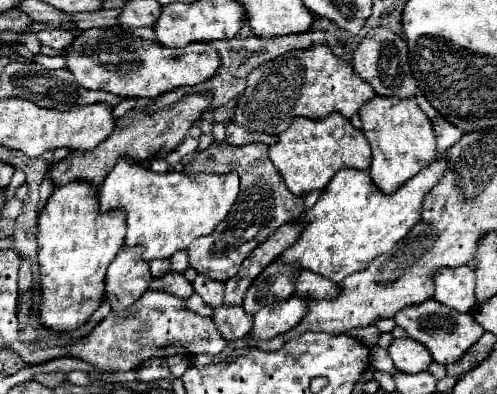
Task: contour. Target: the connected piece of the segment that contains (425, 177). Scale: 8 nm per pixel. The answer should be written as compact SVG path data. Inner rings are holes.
M417 93L415 99L433 123L437 135L437 159L413 179L409 179L403 187L399 187L393 195L383 195L373 185L369 171L341 169L325 187L317 203L309 211L305 211L303 217L299 217L299 221L305 221L307 225L303 227L299 239L283 251L281 261L287 261L287 265L301 265L303 269L341 283L347 275L367 269L367 265L377 255L387 253L419 221L423 197L431 191L433 185L437 185L437 181L443 177L443 171L447 169L445 151L453 143L457 143L463 133L455 125L447 123L421 93Z

